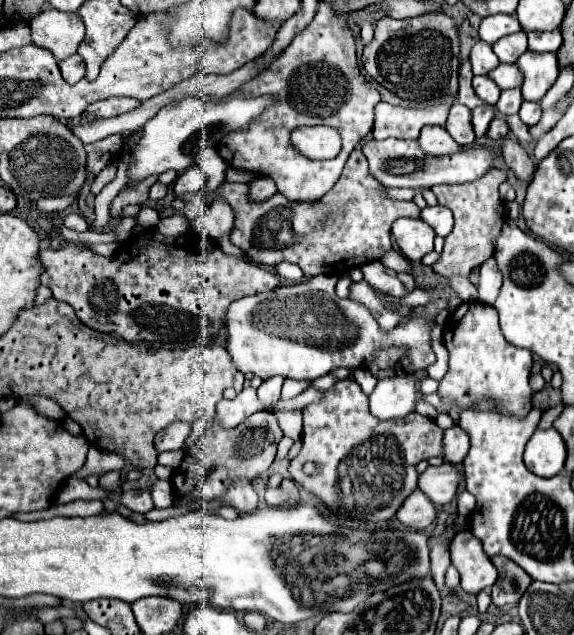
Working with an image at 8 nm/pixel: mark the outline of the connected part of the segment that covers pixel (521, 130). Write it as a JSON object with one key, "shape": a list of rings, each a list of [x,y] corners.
{"shape":[[[511,115],[511,117],[503,117],[503,119],[507,119],[509,121],[509,125],[511,125],[511,133],[521,141],[521,143],[531,143],[531,135],[529,135],[529,131],[527,131],[527,125],[523,125],[521,123],[521,119],[517,117],[517,115]]]}

